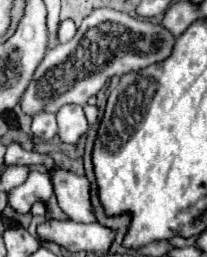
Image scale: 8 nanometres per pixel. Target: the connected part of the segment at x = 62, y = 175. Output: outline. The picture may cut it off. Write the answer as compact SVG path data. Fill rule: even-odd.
M60 166L50 168L48 174L62 212L74 222L92 222L94 214L90 210L90 184L86 176L76 176L74 172Z

